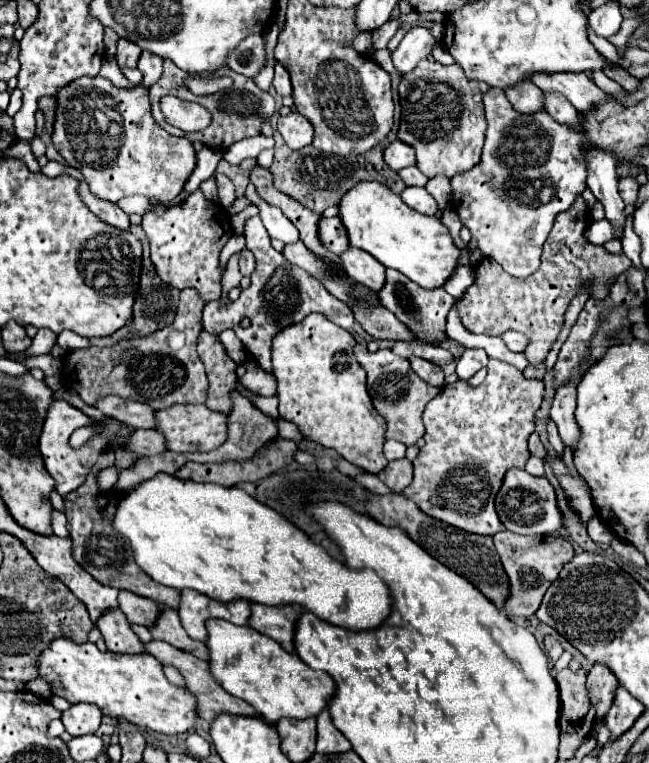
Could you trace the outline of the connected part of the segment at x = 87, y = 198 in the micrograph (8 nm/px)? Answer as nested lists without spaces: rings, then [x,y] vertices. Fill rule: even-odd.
[[[80,184],[80,196],[82,196],[84,204],[86,204],[102,222],[106,222],[106,224],[110,224],[110,226],[116,226],[116,228],[120,228],[120,230],[128,230],[128,228],[130,228],[128,214],[124,214],[116,204],[112,204],[112,202],[108,202],[108,200],[96,198],[96,196],[90,192],[88,184]]]

